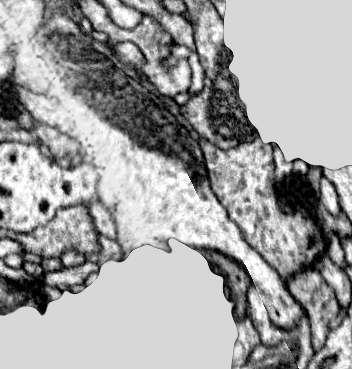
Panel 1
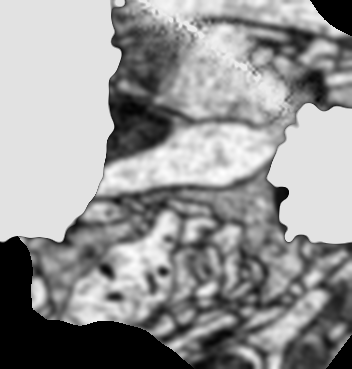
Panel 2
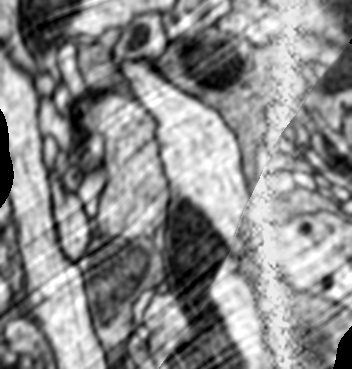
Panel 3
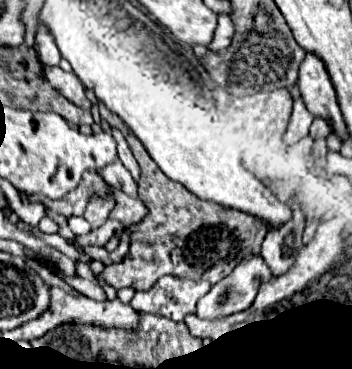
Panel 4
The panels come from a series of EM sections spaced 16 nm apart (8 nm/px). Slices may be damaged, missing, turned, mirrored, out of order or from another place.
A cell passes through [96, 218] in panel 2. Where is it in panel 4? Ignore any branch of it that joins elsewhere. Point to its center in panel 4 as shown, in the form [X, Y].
[67, 85]

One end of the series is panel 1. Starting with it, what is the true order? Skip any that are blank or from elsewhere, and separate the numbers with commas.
1, 3, 4, 2

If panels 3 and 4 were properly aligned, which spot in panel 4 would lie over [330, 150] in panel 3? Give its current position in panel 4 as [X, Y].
[57, 266]

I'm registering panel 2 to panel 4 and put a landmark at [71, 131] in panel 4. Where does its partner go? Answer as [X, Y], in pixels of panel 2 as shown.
[134, 242]

